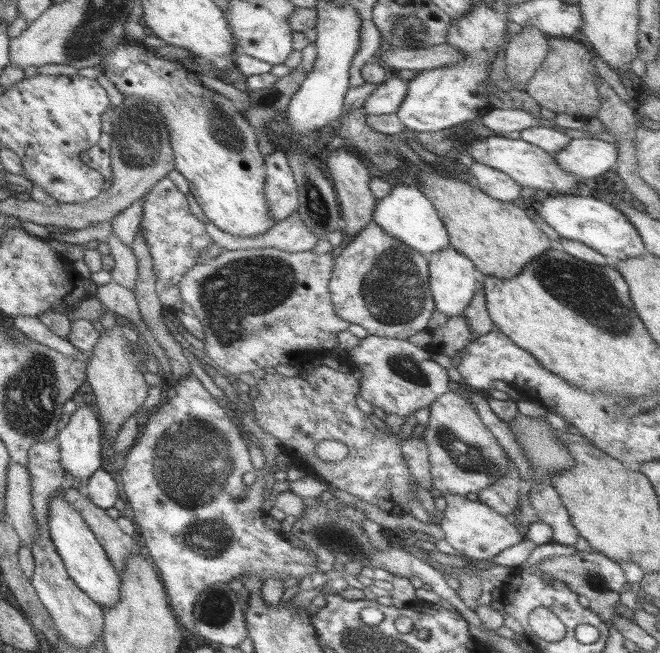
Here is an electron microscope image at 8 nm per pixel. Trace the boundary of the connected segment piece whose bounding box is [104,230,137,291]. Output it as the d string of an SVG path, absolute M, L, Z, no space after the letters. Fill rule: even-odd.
M114 234L104 241L109 248L109 255L112 260L111 275L112 283L120 287L135 290L137 277L137 258L130 245L123 244Z

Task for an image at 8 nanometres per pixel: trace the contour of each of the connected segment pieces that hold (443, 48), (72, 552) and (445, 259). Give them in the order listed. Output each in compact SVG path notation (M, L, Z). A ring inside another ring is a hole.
M444 43L428 48L400 49L391 48L378 62L384 68L395 70L434 70L457 64L463 60L463 54L451 44Z
M62 490L56 497L52 497L48 512L50 536L69 578L103 610L114 608L120 600L120 576L116 574L111 560L103 546L97 541L95 534L89 529L80 513L68 505L62 495Z
M448 245L444 250L436 251L428 256L429 259L429 285L436 305L435 310L446 316L462 315L464 309L474 296L476 289L482 284L474 276L475 264L465 257L459 250Z

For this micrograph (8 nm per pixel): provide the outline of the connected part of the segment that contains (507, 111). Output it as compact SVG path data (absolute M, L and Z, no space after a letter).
M504 107L492 108L481 119L486 128L493 130L500 137L507 137L511 131L522 132L541 125L541 122L533 114L530 114L530 111Z

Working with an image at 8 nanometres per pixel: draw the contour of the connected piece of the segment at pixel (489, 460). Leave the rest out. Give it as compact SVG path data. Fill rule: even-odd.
M449 390L436 398L429 408L430 423L423 436L428 447L434 493L465 497L470 493L478 494L498 482L504 470L508 470L507 455L471 402Z

